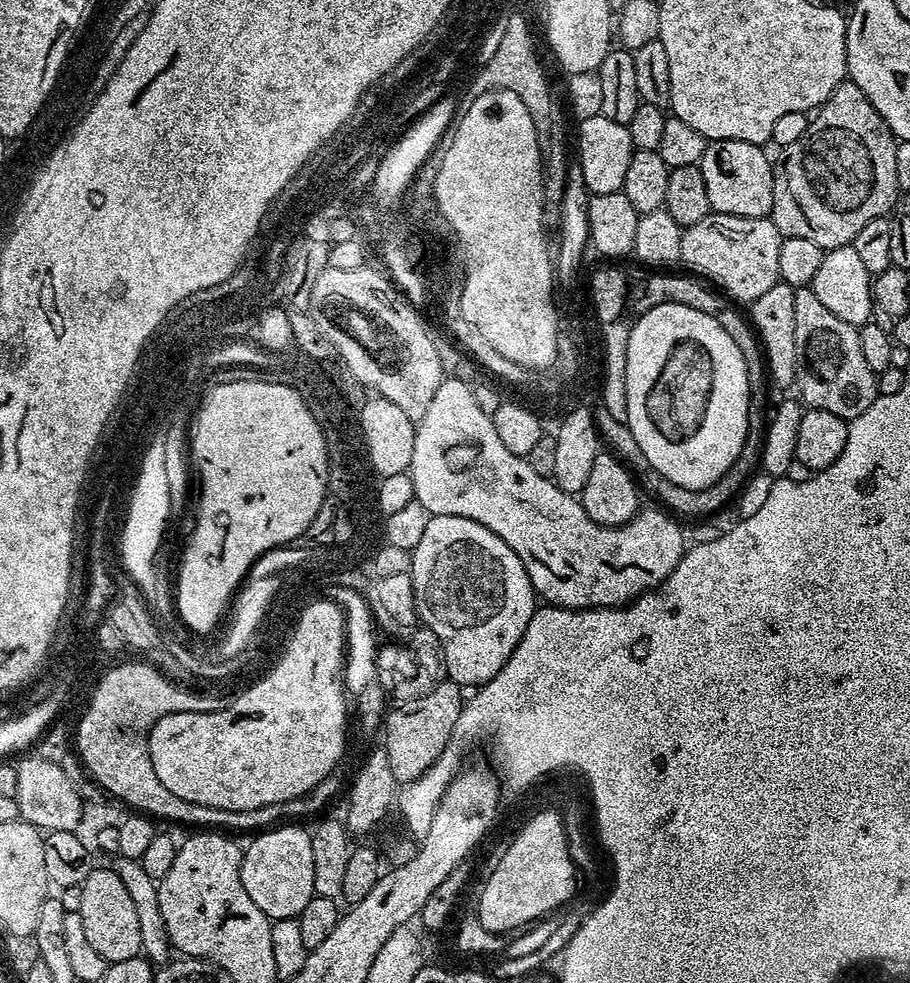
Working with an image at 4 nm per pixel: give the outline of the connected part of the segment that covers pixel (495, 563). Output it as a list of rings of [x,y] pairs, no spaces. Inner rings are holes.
[[[429,515],[426,522],[426,531],[422,533],[422,539],[419,540],[418,546],[412,549],[411,554],[412,571],[410,575],[414,586],[414,594],[416,595],[418,620],[421,625],[425,624],[428,627],[425,629],[440,641],[440,650],[444,654],[444,670],[447,679],[453,680],[454,683],[461,686],[467,686],[467,684],[479,686],[488,683],[506,666],[510,654],[514,654],[522,634],[526,634],[526,626],[530,622],[532,613],[538,607],[538,597],[536,591],[532,588],[530,578],[526,574],[526,566],[518,558],[518,554],[514,554],[514,550],[510,550],[510,546],[506,546],[506,542],[502,542],[502,538],[498,538],[498,534],[494,534],[486,526],[482,526],[470,518],[462,518],[461,516]]]

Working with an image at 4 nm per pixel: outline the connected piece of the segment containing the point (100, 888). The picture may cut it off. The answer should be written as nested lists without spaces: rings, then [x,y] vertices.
[[[93,867],[91,874],[84,879],[80,917],[90,946],[94,946],[109,965],[141,955],[138,913],[134,910],[134,902],[130,902],[130,894],[126,894],[126,886],[122,886],[122,878],[118,878],[111,867]]]

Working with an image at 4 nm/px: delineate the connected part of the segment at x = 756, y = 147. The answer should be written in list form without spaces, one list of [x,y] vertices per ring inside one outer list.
[[[713,140],[698,165],[706,178],[706,192],[710,194],[710,209],[731,216],[746,218],[767,217],[774,202],[774,164],[768,161],[765,149],[759,144],[741,140]]]

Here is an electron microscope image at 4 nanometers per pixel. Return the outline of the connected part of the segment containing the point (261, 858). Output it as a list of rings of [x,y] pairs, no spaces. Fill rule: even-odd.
[[[276,826],[271,830],[261,831],[259,834],[251,837],[252,845],[243,849],[244,861],[242,862],[242,886],[246,886],[246,894],[250,894],[250,898],[254,898],[254,906],[258,906],[258,910],[262,910],[267,914],[269,920],[290,920],[299,917],[302,910],[306,910],[306,902],[310,902],[316,895],[314,888],[314,851],[311,849],[312,837],[306,831],[296,828],[300,826]]]

